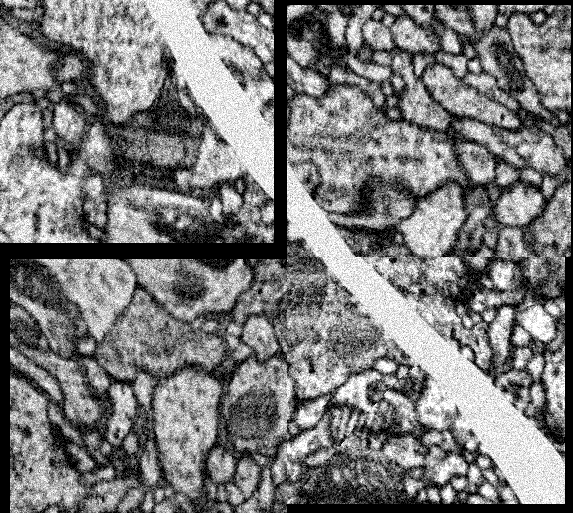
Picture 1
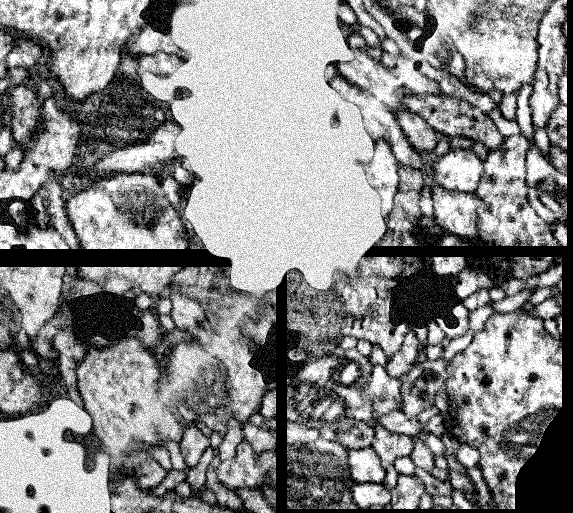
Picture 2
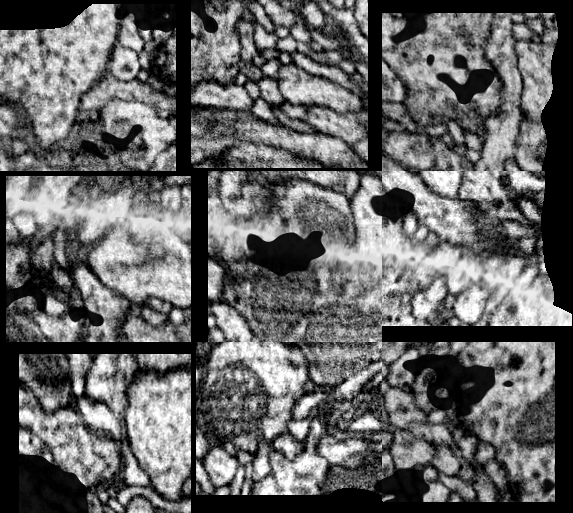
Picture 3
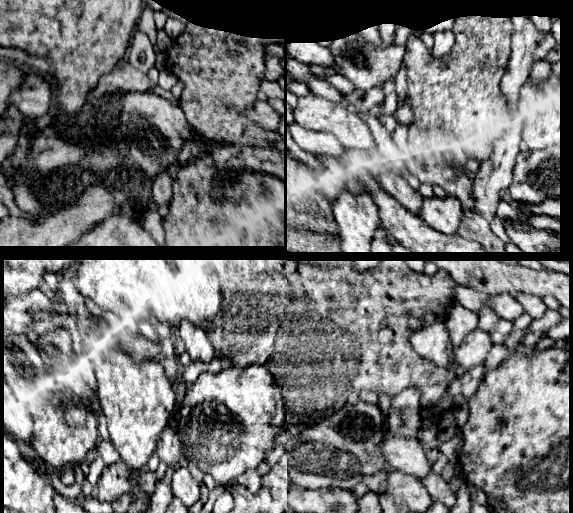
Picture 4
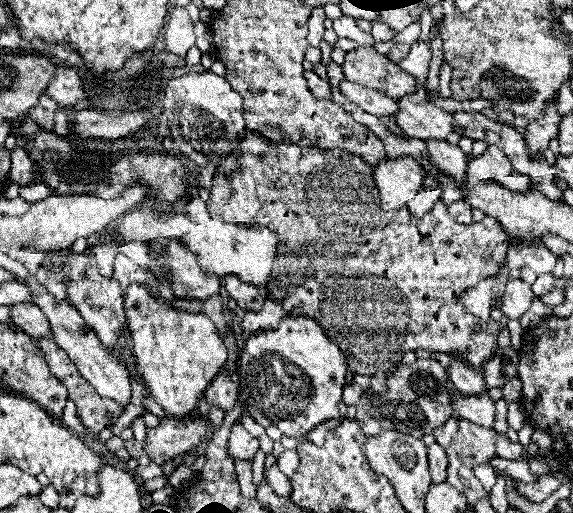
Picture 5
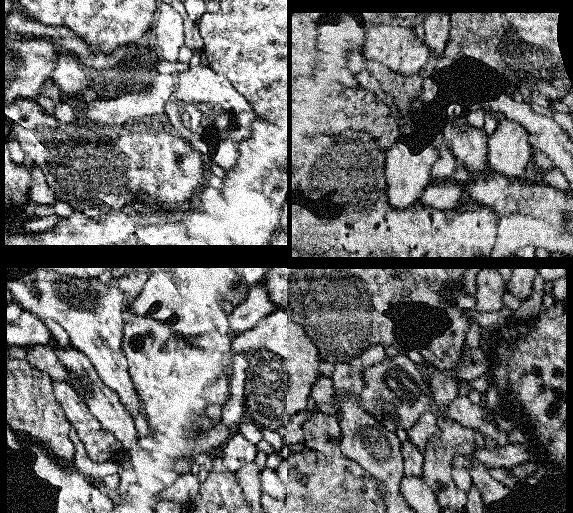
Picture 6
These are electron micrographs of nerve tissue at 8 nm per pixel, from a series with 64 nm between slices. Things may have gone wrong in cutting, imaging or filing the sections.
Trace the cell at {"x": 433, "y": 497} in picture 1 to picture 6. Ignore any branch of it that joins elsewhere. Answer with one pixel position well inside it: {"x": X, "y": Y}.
{"x": 413, "y": 459}

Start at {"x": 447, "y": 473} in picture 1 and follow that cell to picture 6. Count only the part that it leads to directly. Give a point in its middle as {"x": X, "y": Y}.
{"x": 456, "y": 439}

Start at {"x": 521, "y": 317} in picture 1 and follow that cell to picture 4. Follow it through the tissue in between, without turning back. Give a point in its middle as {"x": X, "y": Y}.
{"x": 474, "y": 350}

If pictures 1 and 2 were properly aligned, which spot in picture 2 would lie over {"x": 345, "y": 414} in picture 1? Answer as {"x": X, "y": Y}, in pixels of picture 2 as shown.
{"x": 307, "y": 389}

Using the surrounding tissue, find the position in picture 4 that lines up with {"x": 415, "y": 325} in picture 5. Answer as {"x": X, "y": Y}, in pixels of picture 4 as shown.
{"x": 365, "y": 369}

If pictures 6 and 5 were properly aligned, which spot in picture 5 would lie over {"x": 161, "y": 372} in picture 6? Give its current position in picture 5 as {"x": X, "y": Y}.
{"x": 163, "y": 338}

